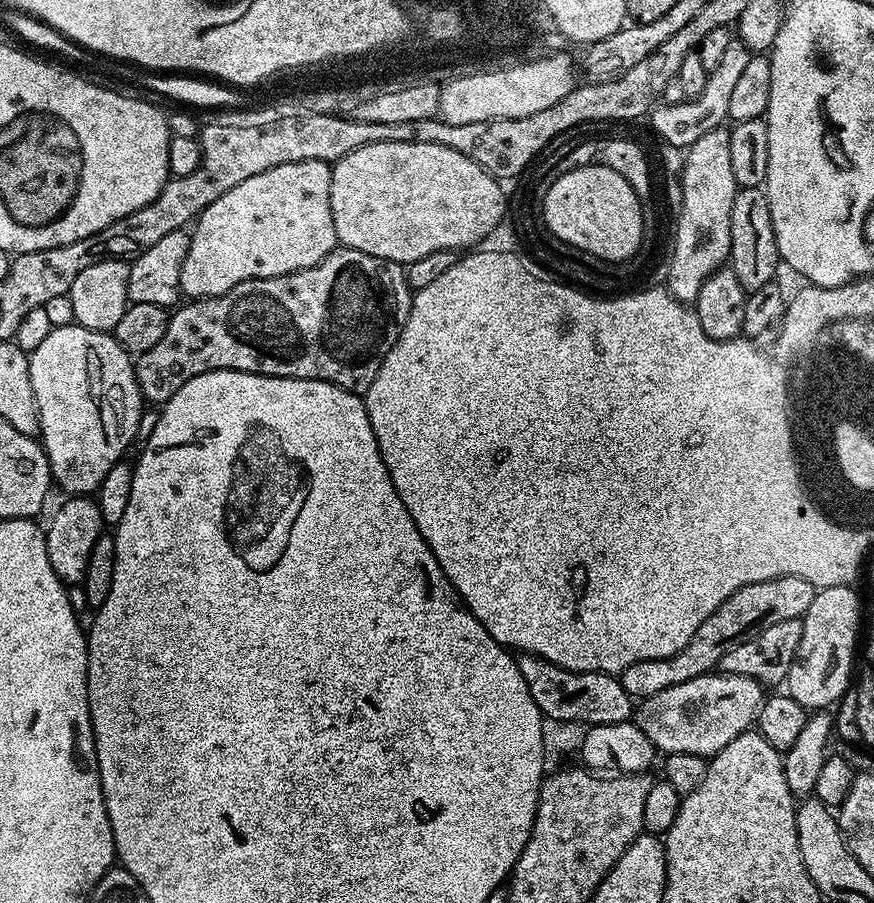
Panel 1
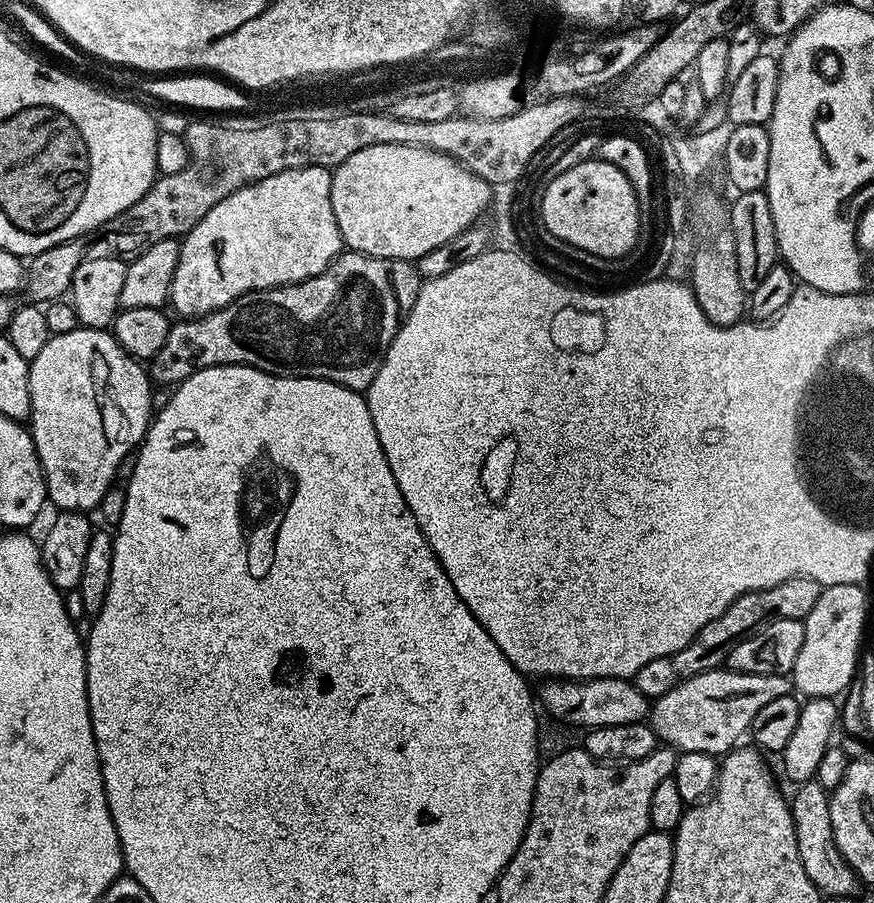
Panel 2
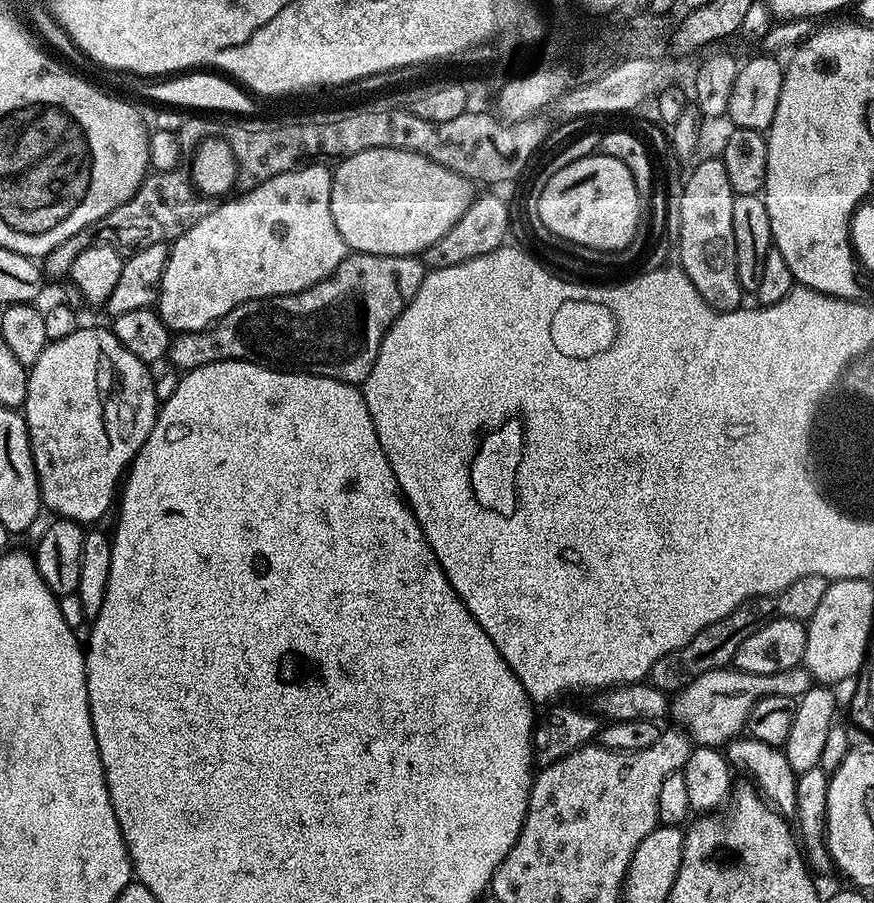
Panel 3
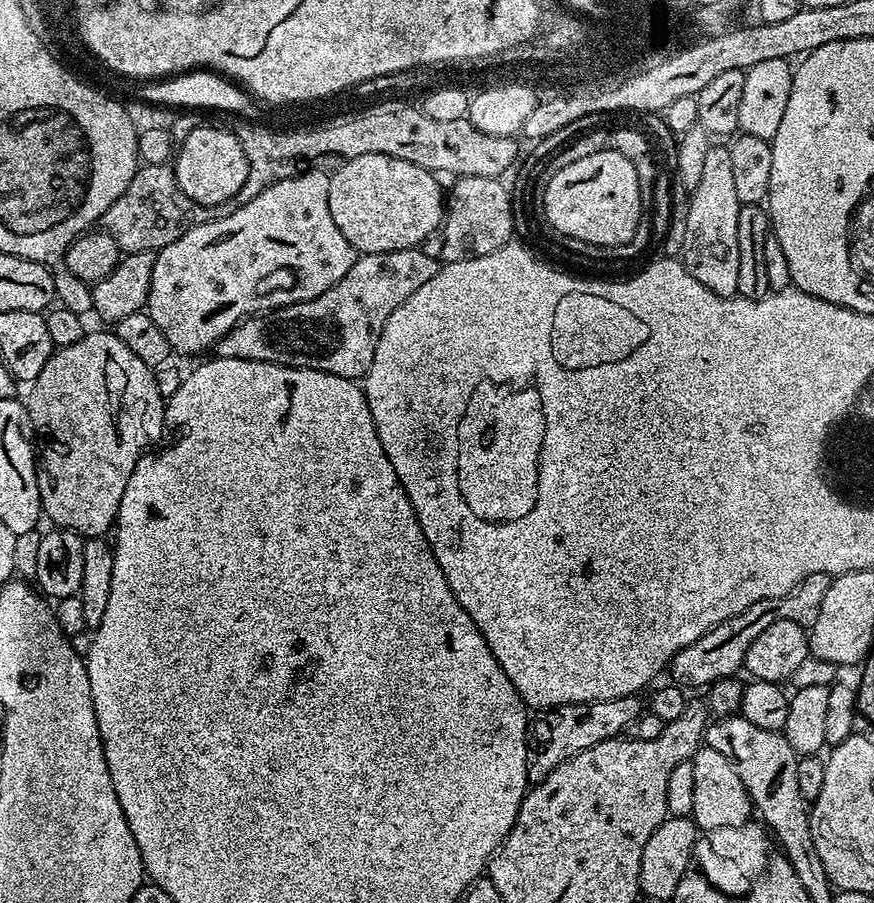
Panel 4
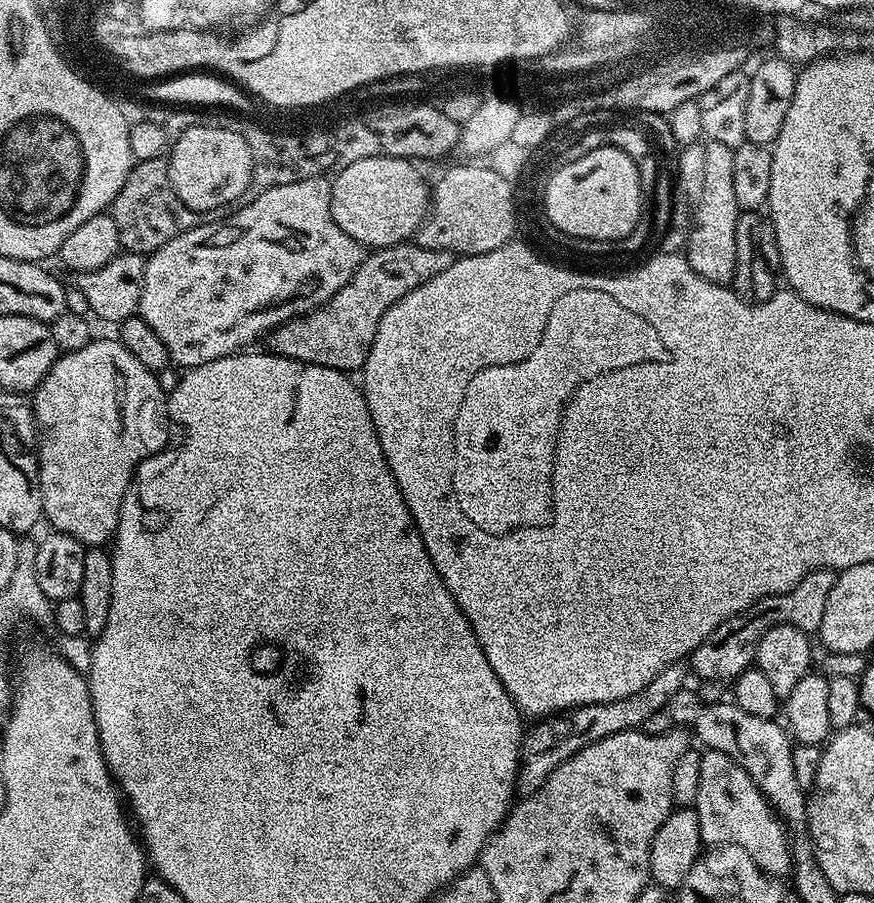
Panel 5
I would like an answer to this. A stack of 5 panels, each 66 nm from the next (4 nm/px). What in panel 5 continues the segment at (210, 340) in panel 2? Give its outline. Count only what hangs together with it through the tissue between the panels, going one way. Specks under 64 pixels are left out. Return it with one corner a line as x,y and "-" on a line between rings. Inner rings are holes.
415,242
395,244
389,248
369,251
363,262
354,270
350,282
334,294
320,308
305,316
294,316
271,329
267,337
267,351
274,356
294,358
314,366
326,366
349,374
363,369
378,330
378,322
394,302
398,302
410,290
422,286
434,274
450,270
454,256
446,250
430,250

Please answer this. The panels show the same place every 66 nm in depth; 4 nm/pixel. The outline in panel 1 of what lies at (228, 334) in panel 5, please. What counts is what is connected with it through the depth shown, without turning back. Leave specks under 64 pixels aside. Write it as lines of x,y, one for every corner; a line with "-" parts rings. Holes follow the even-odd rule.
311,160
310,162
286,162
282,166
274,166
270,170
262,170
262,174
254,174
254,178
246,178
246,182
238,182
234,190
226,190
218,202
210,202
206,210
200,213
190,232
190,250
186,254
186,262
182,262
182,278
180,279
180,291
185,297
202,300
205,296
217,296
226,294
238,282
246,282
254,278
274,278
282,274
290,274
298,270
306,270
322,258
326,258
338,246
336,231
334,230
334,218
330,210
330,182
332,181
332,170
330,165
321,160

